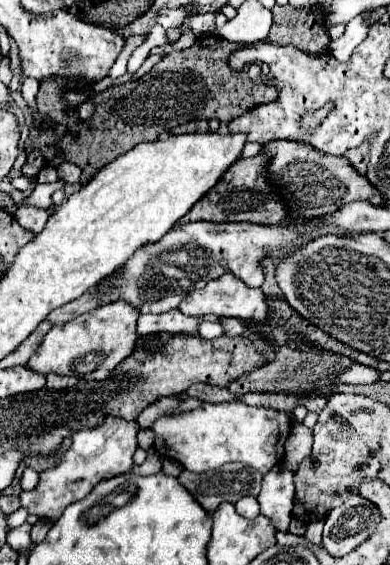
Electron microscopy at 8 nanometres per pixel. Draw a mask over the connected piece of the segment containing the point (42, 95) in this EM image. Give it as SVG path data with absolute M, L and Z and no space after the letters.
M212 34L200 36L192 48L180 50L180 52L170 52L168 56L164 56L164 60L158 62L146 76L142 76L138 80L130 80L120 86L106 88L104 92L98 92L98 94L90 94L86 100L94 104L94 114L88 120L82 120L78 116L78 112L76 112L78 106L68 106L64 96L70 92L70 88L68 88L66 80L60 76L46 78L40 82L40 90L36 94L40 124L36 126L36 122L32 122L30 136L26 140L24 150L26 150L26 154L40 152L44 156L44 164L52 166L52 168L58 168L62 162L72 162L80 168L86 164L86 178L82 184L88 184L88 180L92 180L92 176L100 168L104 168L108 162L112 162L118 154L128 152L130 148L134 148L140 142L154 142L160 132L166 132L166 130L170 130L178 124L190 122L190 120L220 120L226 124L258 104L276 100L276 88L272 84L264 84L264 82L250 84L246 80L246 70L242 70L242 72L232 70L228 66L230 54L232 54L230 42L226 42L218 36L212 36Z

